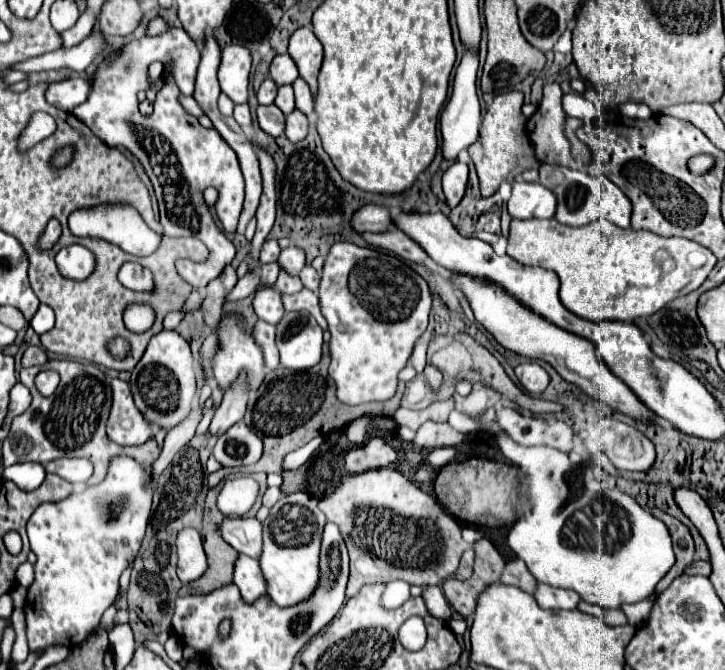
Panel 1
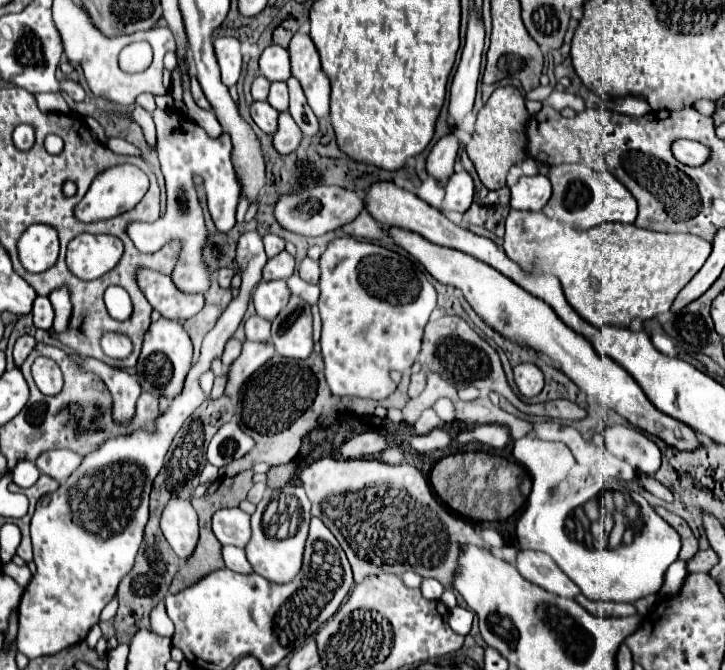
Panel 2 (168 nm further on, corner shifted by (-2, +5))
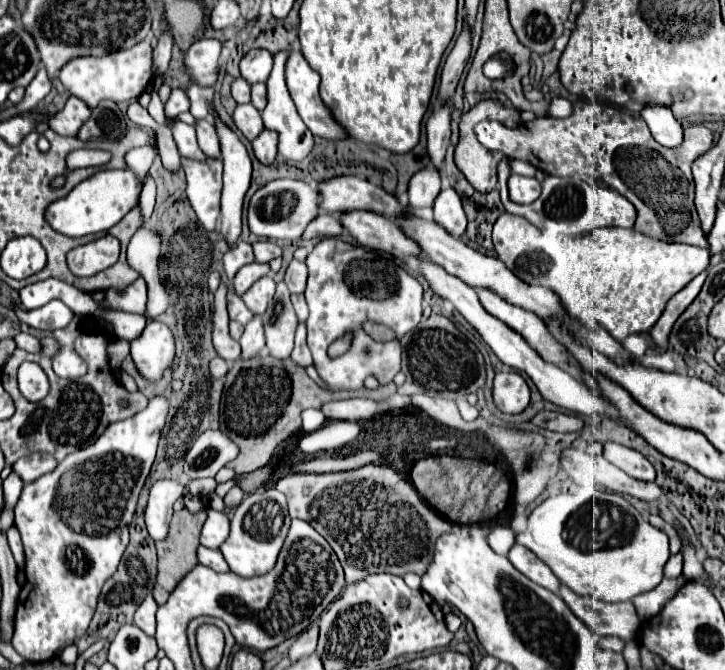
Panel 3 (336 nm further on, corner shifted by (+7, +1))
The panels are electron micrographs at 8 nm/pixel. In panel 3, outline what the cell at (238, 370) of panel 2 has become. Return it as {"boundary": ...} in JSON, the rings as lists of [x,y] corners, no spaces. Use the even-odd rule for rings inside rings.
{"boundary":[[[254,316],[248,324],[246,330],[240,338],[240,346],[242,346],[242,360],[250,360],[254,358],[262,348],[264,348],[264,330],[262,330],[262,318]]]}

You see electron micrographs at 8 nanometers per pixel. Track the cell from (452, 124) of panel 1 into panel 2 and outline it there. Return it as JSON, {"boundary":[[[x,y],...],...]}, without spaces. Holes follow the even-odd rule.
{"boundary":[[[453,130],[453,134],[443,136],[433,146],[433,150],[429,152],[427,166],[425,166],[427,174],[431,178],[435,178],[437,182],[445,184],[451,178],[451,174],[455,172],[453,164],[455,164],[455,158],[457,158],[457,148],[459,148],[459,140],[457,140],[457,134]]]}

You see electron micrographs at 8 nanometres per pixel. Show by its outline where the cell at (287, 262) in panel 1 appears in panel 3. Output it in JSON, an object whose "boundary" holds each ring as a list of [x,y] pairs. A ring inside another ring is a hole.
{"boundary":[[[252,262],[252,264],[246,264],[234,278],[234,290],[236,294],[244,294],[258,278],[262,276],[268,276],[270,274],[270,266],[268,264],[260,264],[260,262]]]}

